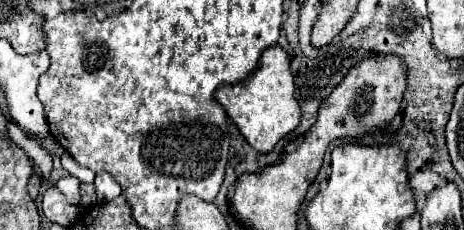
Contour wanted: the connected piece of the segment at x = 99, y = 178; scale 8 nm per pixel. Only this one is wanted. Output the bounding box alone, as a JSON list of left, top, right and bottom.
[95,172,121,202]

